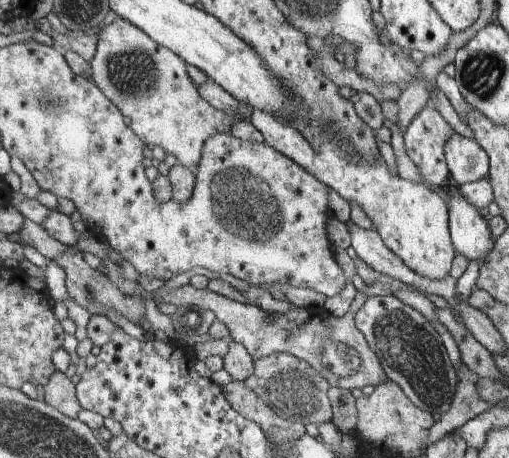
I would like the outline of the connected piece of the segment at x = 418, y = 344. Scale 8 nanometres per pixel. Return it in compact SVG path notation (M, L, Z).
M394 295L373 296L357 311L355 323L382 359L386 377L395 380L419 409L442 415L456 390L453 365L432 323Z

